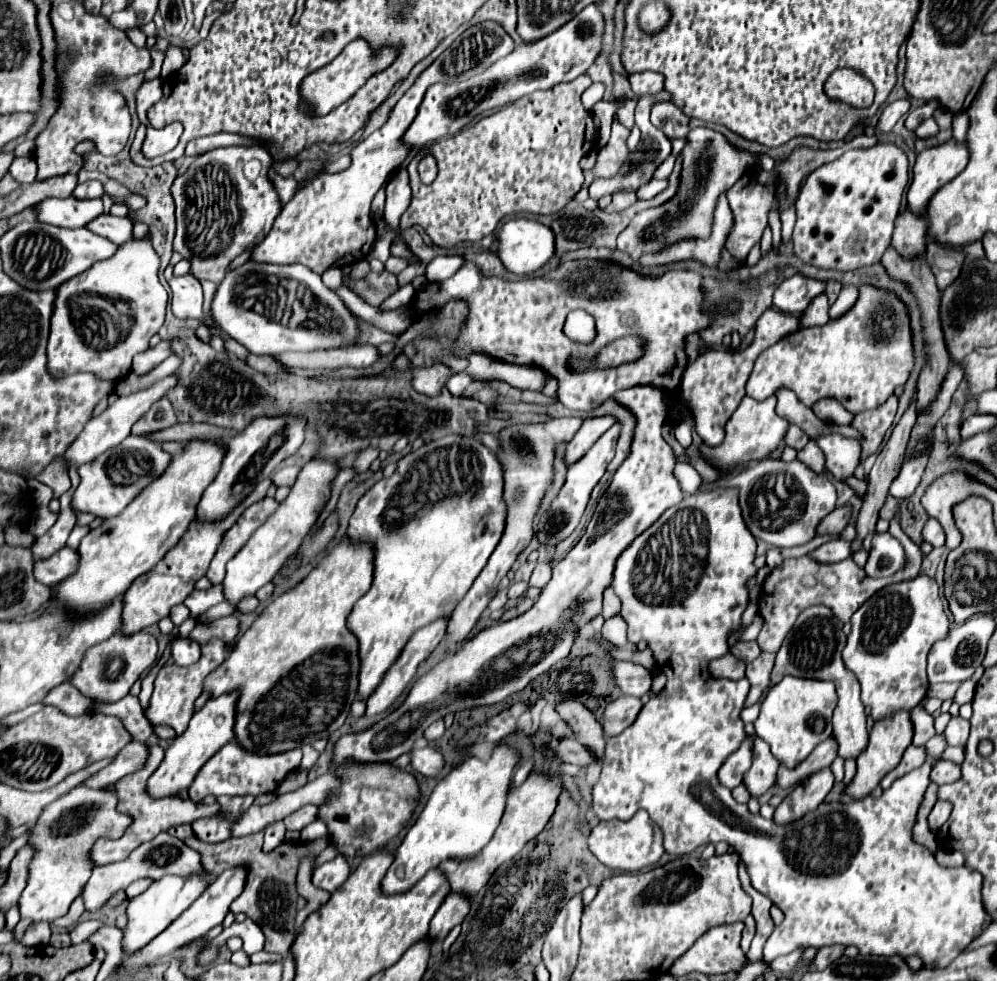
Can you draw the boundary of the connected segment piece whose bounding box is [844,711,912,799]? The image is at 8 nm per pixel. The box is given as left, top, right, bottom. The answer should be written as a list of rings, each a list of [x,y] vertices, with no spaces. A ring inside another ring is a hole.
[[[900,711],[900,715],[890,715],[888,719],[876,721],[876,725],[870,731],[868,745],[862,751],[862,755],[858,757],[856,775],[844,787],[844,797],[848,797],[848,799],[864,799],[864,797],[868,797],[870,791],[880,785],[882,777],[898,765],[898,761],[900,761],[904,749],[910,745],[910,741],[912,741],[912,723],[910,723],[910,713],[908,711]]]

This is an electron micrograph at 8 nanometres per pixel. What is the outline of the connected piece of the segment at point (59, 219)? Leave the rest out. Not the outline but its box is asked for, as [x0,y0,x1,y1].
[34,196,103,227]

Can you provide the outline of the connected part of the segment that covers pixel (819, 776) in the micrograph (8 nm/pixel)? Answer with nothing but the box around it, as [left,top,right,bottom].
[774,767,834,825]

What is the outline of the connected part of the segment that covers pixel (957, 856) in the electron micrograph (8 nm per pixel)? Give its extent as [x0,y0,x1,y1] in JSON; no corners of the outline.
[936,851,964,867]

